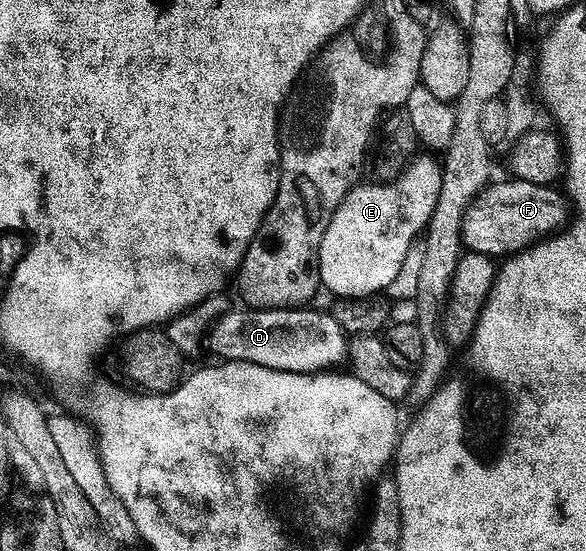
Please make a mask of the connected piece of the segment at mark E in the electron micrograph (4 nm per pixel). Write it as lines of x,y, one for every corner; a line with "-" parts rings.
413,157
412,161
400,171
392,182
373,181
372,186
358,184
338,204
330,224
326,228
326,236
322,236
322,244
318,252
320,265
320,281
323,289
329,290
336,298
361,298
367,294
379,295
387,291
388,285
398,273
406,252
412,241
421,237
427,227
430,216
434,212
434,204
438,204
438,188
442,188
442,166
432,158

